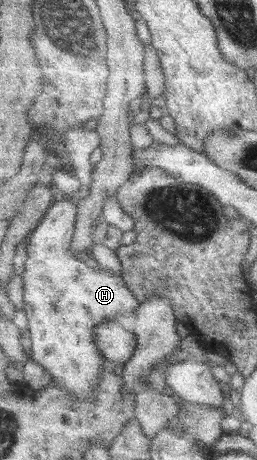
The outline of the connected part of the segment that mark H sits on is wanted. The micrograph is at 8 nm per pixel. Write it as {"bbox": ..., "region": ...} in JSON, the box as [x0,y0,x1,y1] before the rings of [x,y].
{"bbox":[25,198,141,397],"region":[[[64,198],[55,202],[45,219],[41,222],[29,240],[28,259],[25,262],[25,302],[28,314],[32,342],[32,358],[44,364],[57,383],[61,383],[65,389],[69,389],[73,395],[89,397],[95,394],[99,387],[99,379],[103,378],[103,369],[111,366],[103,356],[98,344],[98,325],[105,324],[108,320],[115,320],[117,316],[134,315],[141,306],[131,285],[123,278],[123,274],[105,268],[105,266],[89,266],[87,262],[79,260],[73,253],[73,242],[76,235],[76,222],[78,220],[78,206]]]}

